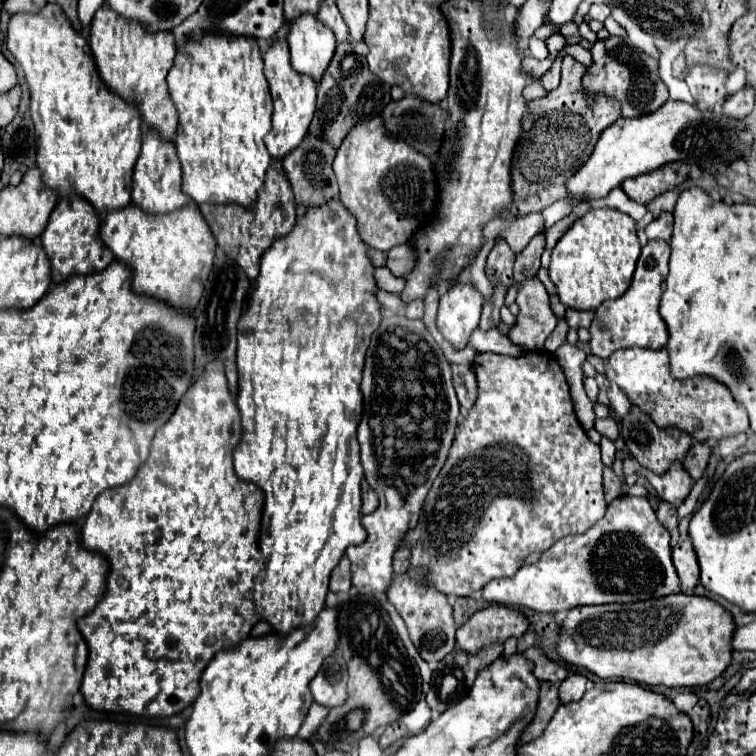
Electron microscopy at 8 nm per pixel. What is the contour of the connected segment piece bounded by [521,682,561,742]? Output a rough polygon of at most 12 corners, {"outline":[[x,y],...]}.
{"outline":[[541,684],[537,716],[525,730],[521,742],[543,734],[559,708],[559,686]]}

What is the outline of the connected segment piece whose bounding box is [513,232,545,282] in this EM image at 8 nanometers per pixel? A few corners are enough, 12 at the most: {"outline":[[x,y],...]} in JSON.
{"outline":[[539,232],[515,258],[515,282],[541,268],[545,234]]}

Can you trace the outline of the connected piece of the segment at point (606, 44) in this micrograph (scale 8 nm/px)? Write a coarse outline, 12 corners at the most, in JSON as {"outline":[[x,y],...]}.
{"outline":[[609,36],[591,48],[593,94],[613,94],[623,116],[655,112],[669,98],[659,60]]}

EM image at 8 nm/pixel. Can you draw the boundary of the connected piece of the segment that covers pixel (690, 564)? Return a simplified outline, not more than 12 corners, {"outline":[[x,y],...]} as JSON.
{"outline":[[691,538],[673,548],[681,592],[699,582],[699,562]]}

